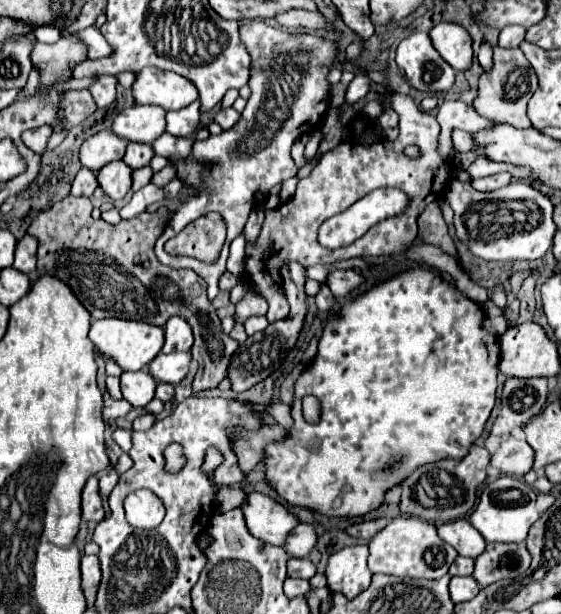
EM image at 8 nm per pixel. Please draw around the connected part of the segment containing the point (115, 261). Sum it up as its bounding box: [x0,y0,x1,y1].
[28,195,238,393]

